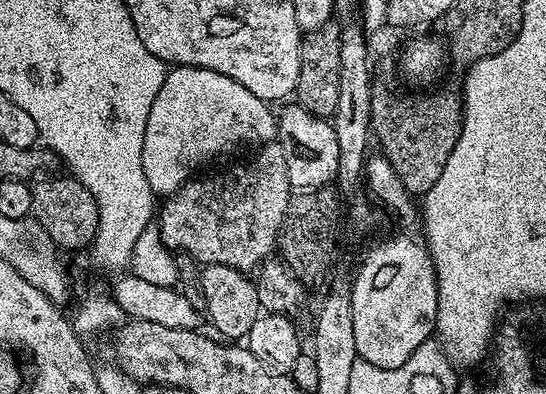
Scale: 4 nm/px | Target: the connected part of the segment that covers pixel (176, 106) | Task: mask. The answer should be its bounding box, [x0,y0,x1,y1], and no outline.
[142,65,278,194]

